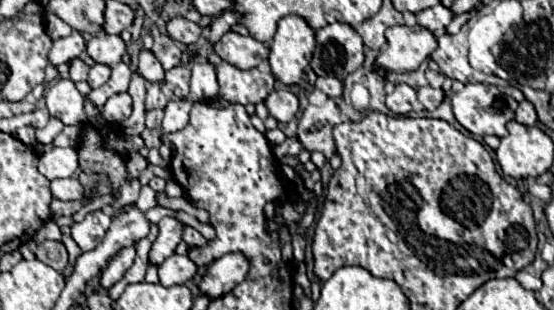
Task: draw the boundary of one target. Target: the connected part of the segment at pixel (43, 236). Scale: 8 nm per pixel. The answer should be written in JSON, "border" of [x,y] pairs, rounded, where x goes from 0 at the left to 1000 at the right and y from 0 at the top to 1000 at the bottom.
{"border":[[[87,710],[74,729],[74,739],[63,752],[60,774],[70,787],[90,768],[99,768],[101,777],[110,777],[110,739],[94,710]]]}

